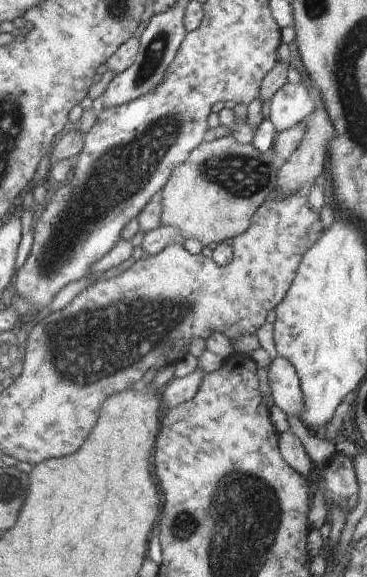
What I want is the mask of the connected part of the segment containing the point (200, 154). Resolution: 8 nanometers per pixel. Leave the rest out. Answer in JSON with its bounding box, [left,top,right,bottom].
[160,135,281,247]

